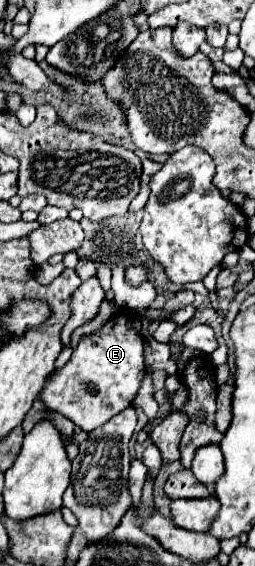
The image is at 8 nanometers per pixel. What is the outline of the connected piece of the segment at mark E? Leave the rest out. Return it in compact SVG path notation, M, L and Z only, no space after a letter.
M118 312L94 332L94 336L82 338L68 364L50 376L40 398L50 410L60 412L88 432L126 410L136 398L144 376L146 364L142 334L134 328L128 312Z

